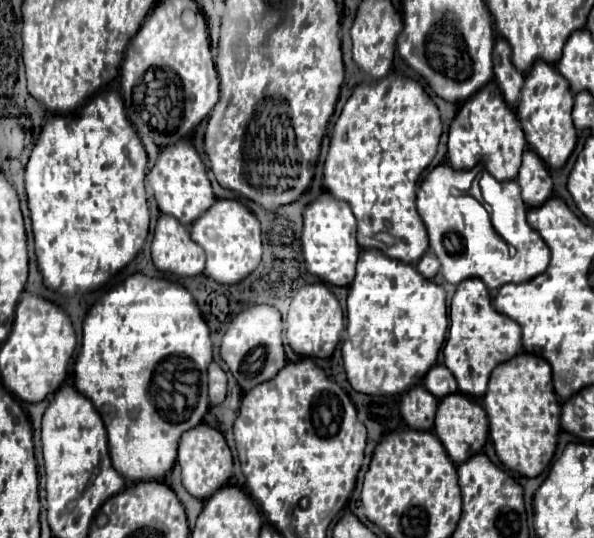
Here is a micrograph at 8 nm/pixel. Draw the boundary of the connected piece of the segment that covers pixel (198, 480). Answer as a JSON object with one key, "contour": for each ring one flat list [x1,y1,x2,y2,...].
{"contour":[[205,422,183,432,183,436,179,440,177,462,181,464,181,480,183,480,185,488,189,490,189,494,193,494,195,498,201,498,201,500,209,498,215,490,225,486,233,472,233,458,231,458,229,446,225,442,225,436]]}

